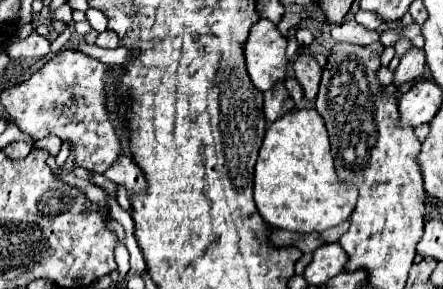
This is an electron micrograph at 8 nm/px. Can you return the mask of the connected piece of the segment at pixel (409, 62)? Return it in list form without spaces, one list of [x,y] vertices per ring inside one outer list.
[[[412,48],[408,54],[404,54],[404,56],[400,58],[398,68],[394,70],[394,84],[400,86],[400,84],[414,82],[414,80],[422,78],[424,68],[426,68],[424,52],[418,50],[418,48]]]

